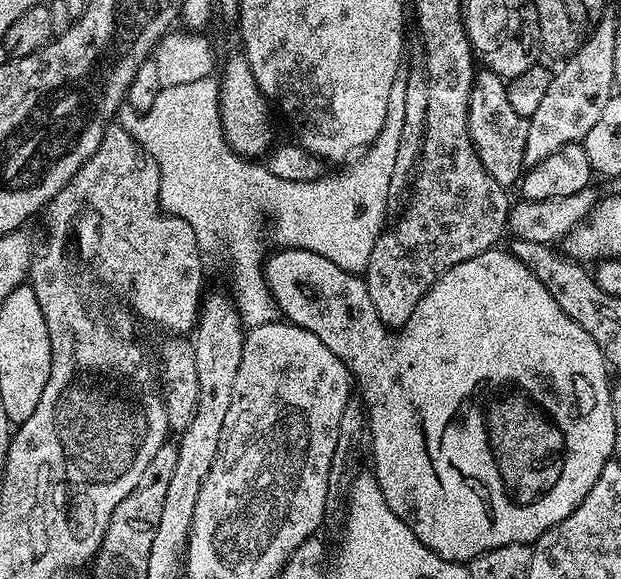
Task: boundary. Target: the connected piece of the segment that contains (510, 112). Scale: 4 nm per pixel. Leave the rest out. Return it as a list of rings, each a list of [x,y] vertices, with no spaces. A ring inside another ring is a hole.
[[[486,69],[475,72],[475,84],[471,86],[469,97],[469,137],[475,146],[481,165],[497,181],[497,185],[511,189],[525,174],[525,147],[529,138],[529,119],[513,110],[509,101],[506,82],[497,73]]]

